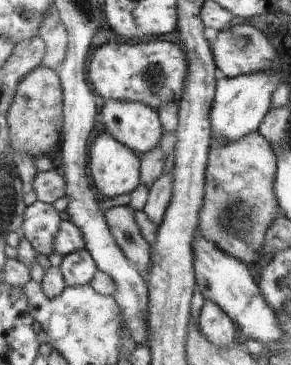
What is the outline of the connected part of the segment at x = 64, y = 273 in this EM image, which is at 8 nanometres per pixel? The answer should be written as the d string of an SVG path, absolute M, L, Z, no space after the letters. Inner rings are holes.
M84 249L63 256L57 269L65 286L88 285L95 271L98 271L89 253Z

